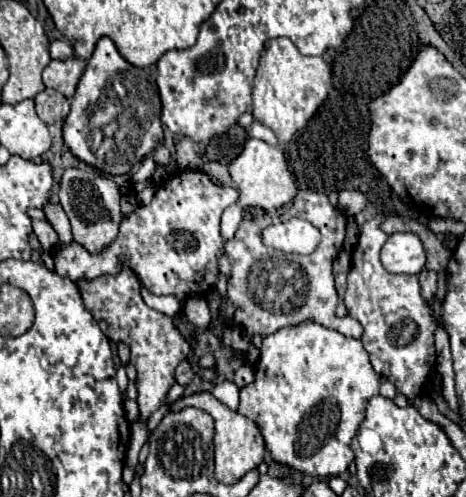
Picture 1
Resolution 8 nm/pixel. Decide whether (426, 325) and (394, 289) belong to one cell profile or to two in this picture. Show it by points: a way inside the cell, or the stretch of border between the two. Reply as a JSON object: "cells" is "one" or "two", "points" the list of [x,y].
{"cells":"one","points":[[408,305],[398,300]]}

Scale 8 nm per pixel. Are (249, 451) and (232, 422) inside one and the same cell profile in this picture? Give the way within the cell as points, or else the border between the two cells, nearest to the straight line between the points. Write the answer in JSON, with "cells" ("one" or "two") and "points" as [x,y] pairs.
{"cells":"one","points":[[240,438]]}

